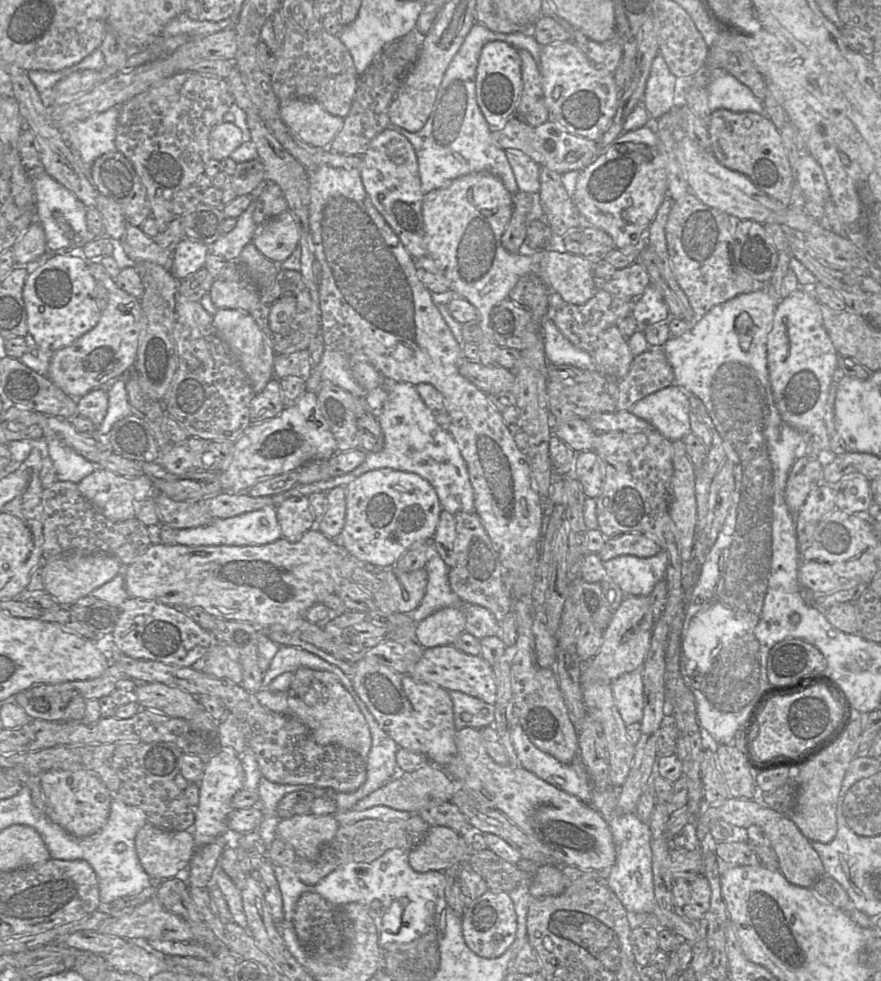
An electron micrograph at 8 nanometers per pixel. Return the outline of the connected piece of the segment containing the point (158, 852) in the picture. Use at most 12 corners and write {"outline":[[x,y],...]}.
{"outline":[[149,822],[135,844],[154,880],[183,876],[195,852],[191,831]]}

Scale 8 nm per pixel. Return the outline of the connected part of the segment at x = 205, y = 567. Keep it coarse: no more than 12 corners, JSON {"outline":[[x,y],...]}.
{"outline":[[297,542],[151,544],[133,598],[258,629],[304,617],[360,562]]}

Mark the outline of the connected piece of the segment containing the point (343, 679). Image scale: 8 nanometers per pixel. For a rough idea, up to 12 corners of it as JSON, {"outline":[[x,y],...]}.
{"outline":[[280,646],[263,674],[262,689],[300,667],[331,672],[349,693],[351,678],[306,650]]}

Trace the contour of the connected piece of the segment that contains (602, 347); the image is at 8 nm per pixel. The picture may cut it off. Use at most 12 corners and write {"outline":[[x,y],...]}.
{"outline":[[619,329],[599,335],[594,369],[621,381],[634,356]]}

